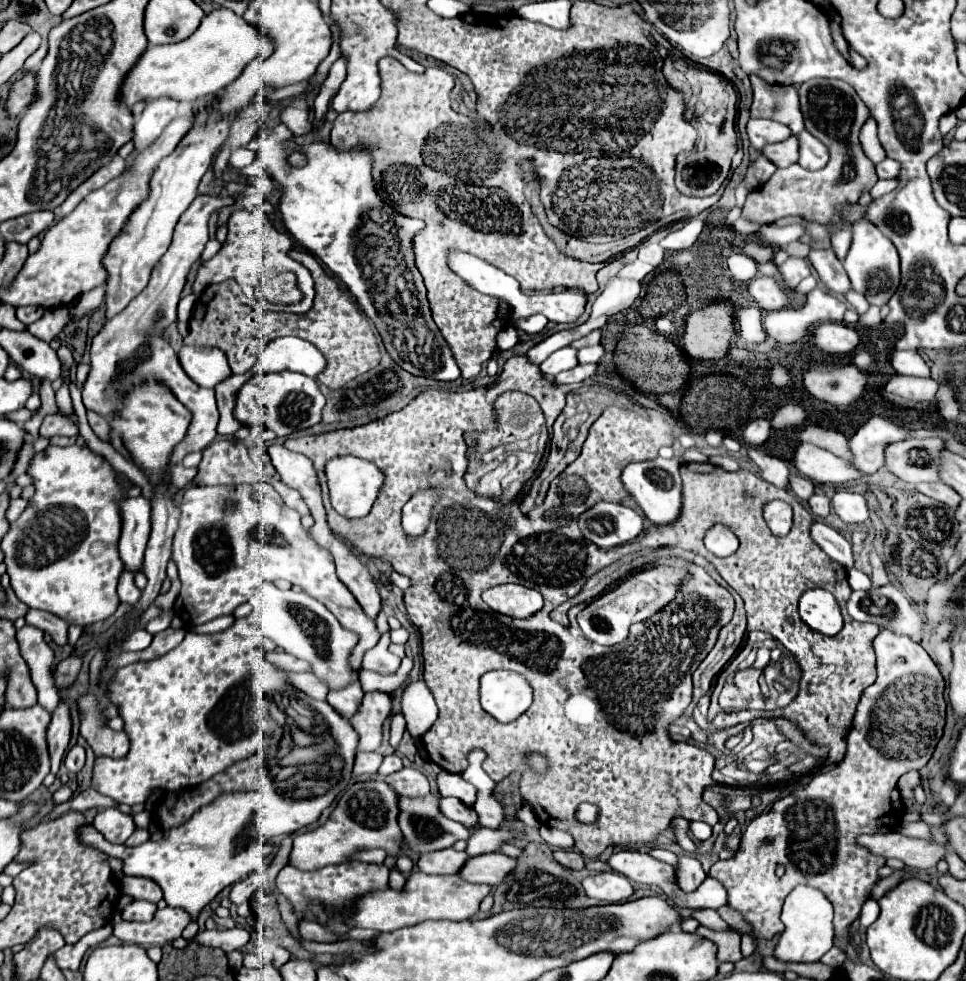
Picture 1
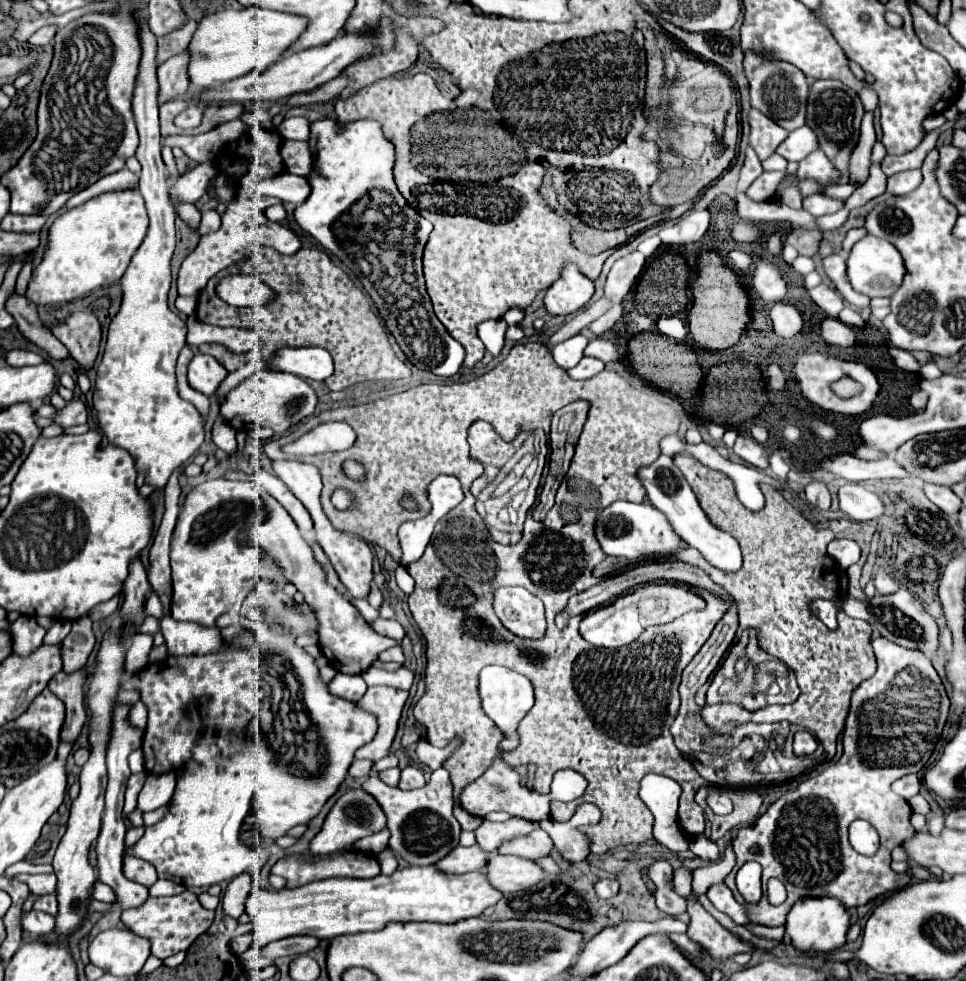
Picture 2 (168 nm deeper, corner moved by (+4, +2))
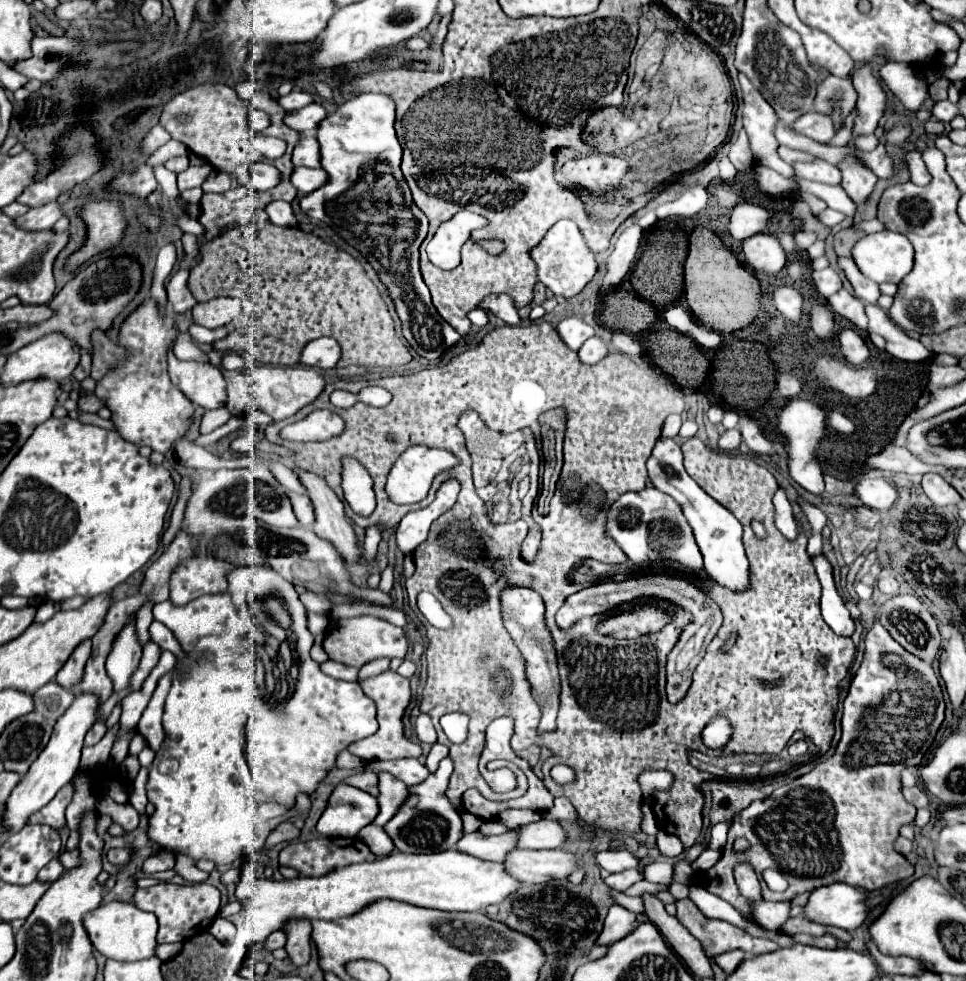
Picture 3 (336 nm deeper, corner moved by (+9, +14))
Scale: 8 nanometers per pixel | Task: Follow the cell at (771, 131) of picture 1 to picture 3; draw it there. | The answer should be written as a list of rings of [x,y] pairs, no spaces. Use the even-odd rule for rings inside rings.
[[[739,73],[739,83],[743,91],[743,127],[751,141],[755,161],[779,173],[787,171],[785,161],[777,153],[777,139],[773,137],[773,125],[777,125],[773,107],[763,99],[763,95],[743,73]]]

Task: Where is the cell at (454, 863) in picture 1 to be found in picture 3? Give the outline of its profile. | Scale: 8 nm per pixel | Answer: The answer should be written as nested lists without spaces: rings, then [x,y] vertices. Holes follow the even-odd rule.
[[[479,831],[465,835],[455,849],[463,849],[463,853],[473,853],[473,857],[481,857],[487,861],[497,861],[503,863],[507,853],[517,849],[517,833],[507,831],[497,837],[485,837]]]

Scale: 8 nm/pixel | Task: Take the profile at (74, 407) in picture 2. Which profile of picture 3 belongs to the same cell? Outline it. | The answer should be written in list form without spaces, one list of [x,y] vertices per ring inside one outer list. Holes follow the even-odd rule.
[[[91,393],[91,395],[87,395],[87,397],[83,397],[83,399],[79,401],[79,407],[81,407],[81,411],[97,413],[99,409],[103,409],[103,407],[105,407],[105,401],[103,401],[101,397],[97,397],[95,393]]]

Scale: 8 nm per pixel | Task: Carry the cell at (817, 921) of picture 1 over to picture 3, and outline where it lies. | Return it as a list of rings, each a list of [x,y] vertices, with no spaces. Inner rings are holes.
[[[833,883],[813,891],[809,903],[805,905],[805,917],[819,925],[853,931],[869,917],[871,909],[865,901],[865,891],[845,883]]]

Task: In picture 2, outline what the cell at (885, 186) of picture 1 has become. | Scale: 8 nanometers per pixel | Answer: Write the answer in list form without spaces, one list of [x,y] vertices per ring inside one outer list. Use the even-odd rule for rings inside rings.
[[[920,169],[914,171],[904,171],[904,173],[896,173],[892,177],[888,177],[888,185],[886,185],[886,193],[890,195],[906,195],[910,191],[914,191],[922,181],[922,173]]]

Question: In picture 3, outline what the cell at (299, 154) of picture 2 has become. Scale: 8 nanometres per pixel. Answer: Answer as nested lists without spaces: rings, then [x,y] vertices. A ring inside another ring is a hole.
[[[303,135],[303,139],[293,149],[293,165],[305,165],[305,167],[321,167],[321,153],[319,143],[313,137]]]

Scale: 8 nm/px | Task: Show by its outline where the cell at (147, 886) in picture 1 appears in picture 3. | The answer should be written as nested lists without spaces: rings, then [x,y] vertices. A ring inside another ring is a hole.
[[[109,849],[107,851],[107,859],[113,863],[113,865],[119,865],[119,867],[125,867],[131,859],[131,851],[129,849]]]

